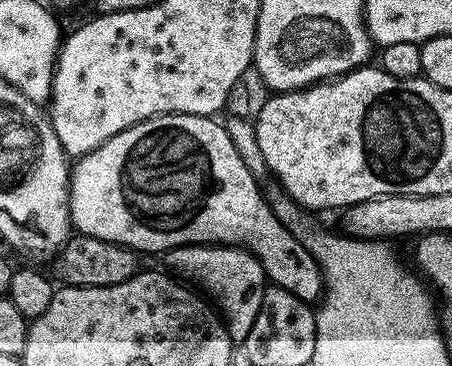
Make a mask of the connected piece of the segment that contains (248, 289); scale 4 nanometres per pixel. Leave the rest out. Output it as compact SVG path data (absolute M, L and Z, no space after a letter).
M186 244L182 248L171 248L165 253L164 260L166 260L164 268L169 275L201 290L209 297L213 307L220 313L231 341L245 342L248 338L248 330L252 330L256 322L256 314L260 314L260 302L264 302L264 294L268 287L266 271L260 266L257 258L250 253L250 249L233 244Z

